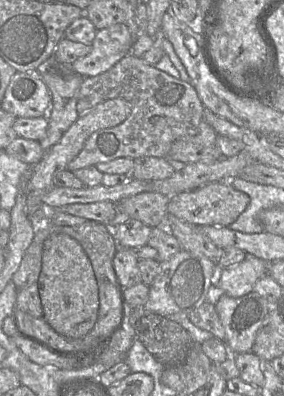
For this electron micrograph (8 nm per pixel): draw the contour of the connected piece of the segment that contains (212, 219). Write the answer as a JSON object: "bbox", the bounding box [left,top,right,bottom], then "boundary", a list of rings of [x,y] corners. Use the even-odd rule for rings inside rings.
{"bbox":[167,181,249,227],"boundary":[[[230,181],[212,182],[195,190],[171,196],[167,213],[170,217],[196,226],[228,227],[244,212],[249,202],[249,196],[235,189]]]}

